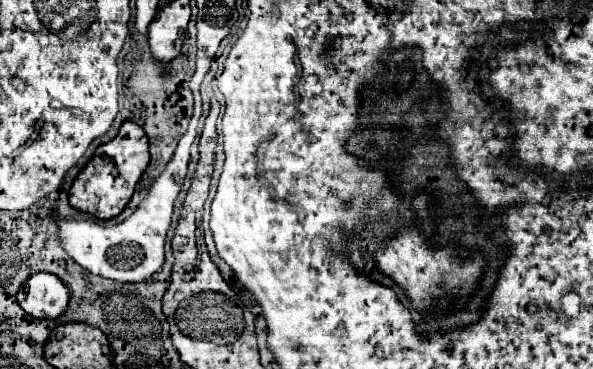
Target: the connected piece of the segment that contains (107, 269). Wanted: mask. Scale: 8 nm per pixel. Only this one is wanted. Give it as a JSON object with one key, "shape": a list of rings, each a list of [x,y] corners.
{"shape":[[[197,97],[195,103],[195,115],[189,123],[187,133],[183,139],[179,139],[179,145],[167,163],[167,167],[159,173],[155,183],[149,187],[149,195],[141,201],[141,205],[135,209],[133,215],[129,215],[125,221],[117,223],[115,227],[101,227],[95,221],[83,221],[83,219],[57,219],[59,227],[59,241],[65,253],[83,269],[87,269],[93,275],[101,275],[105,279],[115,279],[121,283],[135,283],[149,279],[165,261],[163,247],[165,237],[171,227],[171,215],[173,215],[173,201],[179,195],[179,189],[183,185],[187,165],[189,165],[189,147],[195,139],[197,121],[201,115],[201,103]]]}

